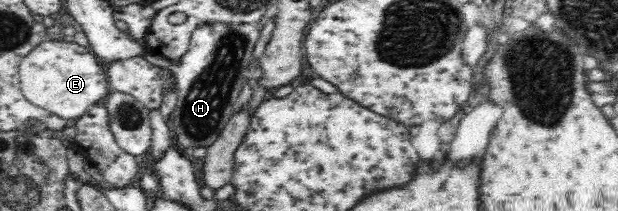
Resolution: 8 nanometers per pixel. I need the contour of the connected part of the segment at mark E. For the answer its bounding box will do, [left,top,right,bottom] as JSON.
[19,39,108,120]

